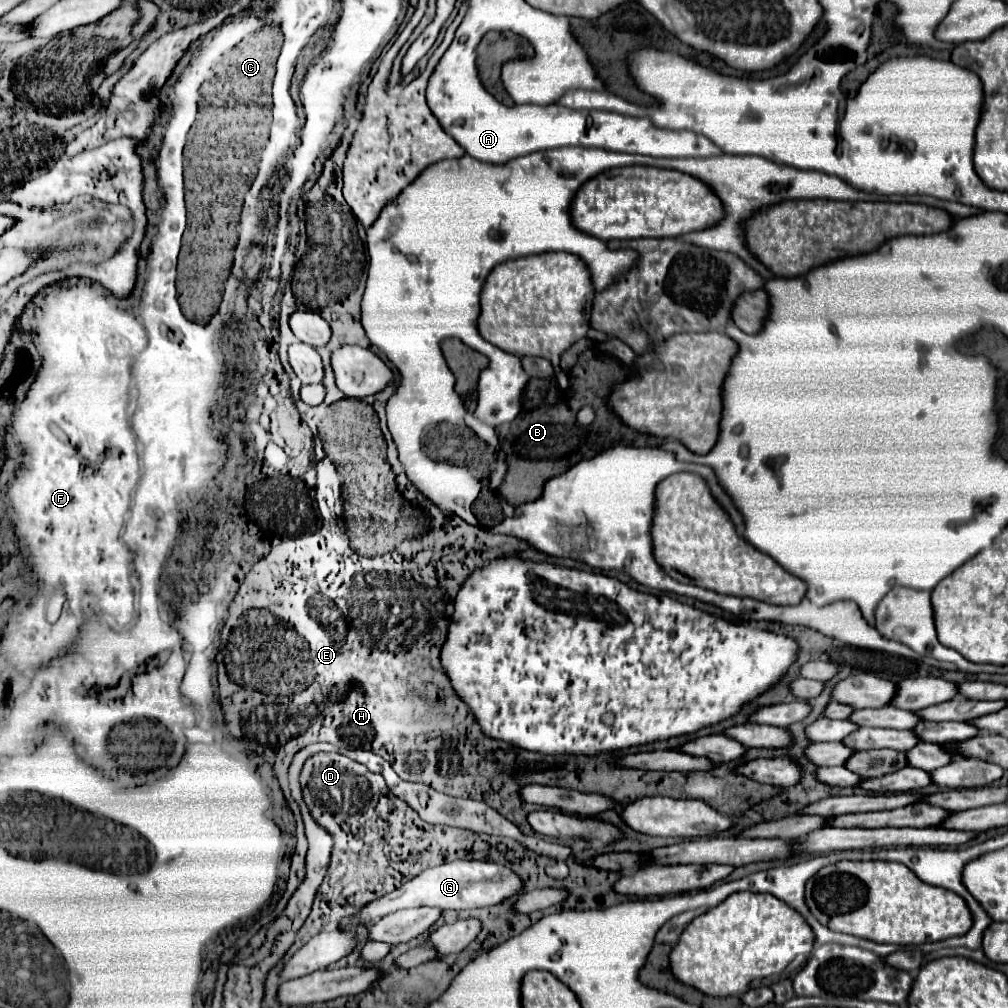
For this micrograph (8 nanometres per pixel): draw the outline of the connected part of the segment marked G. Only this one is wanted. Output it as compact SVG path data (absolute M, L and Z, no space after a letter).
M452 860L440 866L434 866L430 870L420 872L416 878L400 886L388 896L382 896L374 902L370 902L360 914L352 916L350 920L342 920L348 928L358 926L360 922L376 922L378 918L392 914L402 908L416 908L416 906L436 906L436 908L450 908L450 910L474 910L474 908L486 908L496 906L524 890L522 878L512 872L508 866L486 862L486 860Z

